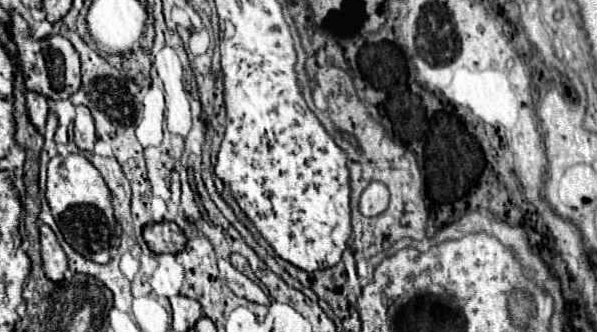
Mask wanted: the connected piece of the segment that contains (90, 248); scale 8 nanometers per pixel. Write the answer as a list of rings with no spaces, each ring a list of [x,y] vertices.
[[[71,154],[67,158],[51,158],[47,176],[47,202],[63,238],[75,252],[97,264],[107,264],[111,260],[115,240],[121,236],[121,226],[115,220],[111,192],[101,172],[85,156]]]

